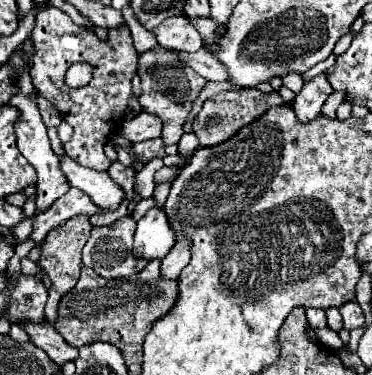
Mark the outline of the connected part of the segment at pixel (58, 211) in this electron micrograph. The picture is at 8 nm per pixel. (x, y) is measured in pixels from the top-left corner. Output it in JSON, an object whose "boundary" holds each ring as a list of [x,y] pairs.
{"boundary":[[[71,186],[65,196],[51,204],[49,210],[35,216],[33,232],[29,238],[34,241],[35,246],[39,246],[49,231],[63,226],[69,218],[79,214],[95,214],[95,204],[85,192]]]}

